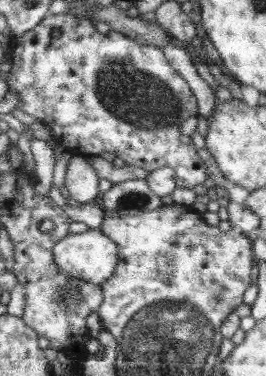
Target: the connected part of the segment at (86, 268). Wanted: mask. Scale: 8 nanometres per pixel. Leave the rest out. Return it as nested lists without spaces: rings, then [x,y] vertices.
[[[90,228],[82,234],[70,234],[54,248],[54,262],[62,273],[71,279],[100,285],[114,275],[120,261],[120,250],[117,243],[102,234],[98,228]]]

